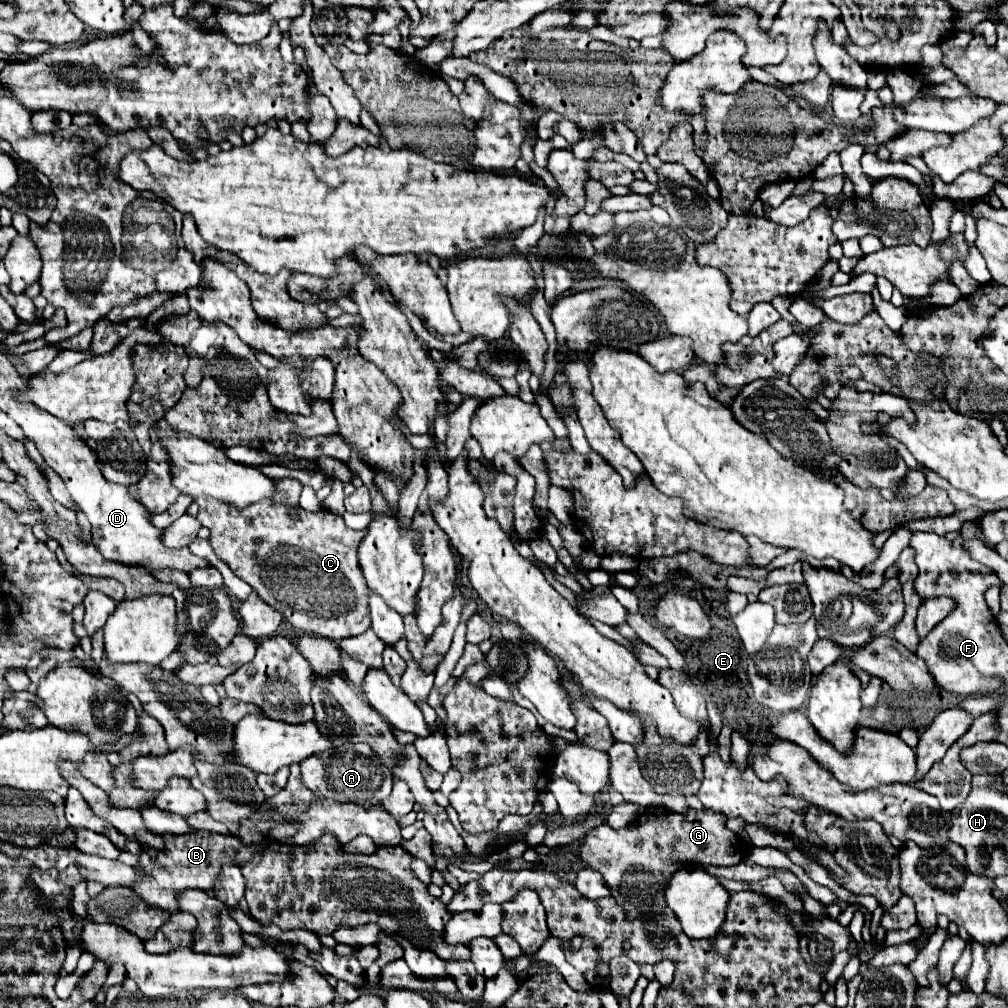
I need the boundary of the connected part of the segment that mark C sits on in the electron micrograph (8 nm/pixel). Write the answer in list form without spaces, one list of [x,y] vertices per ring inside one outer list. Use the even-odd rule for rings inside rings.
[[[208,497],[196,501],[200,505],[198,519],[210,529],[208,543],[214,553],[268,605],[276,607],[292,627],[336,643],[360,635],[370,627],[368,587],[356,553],[364,531],[348,529],[344,519],[330,511],[300,511],[302,519],[292,521],[288,519],[288,507],[270,501],[234,515],[230,515],[230,507],[222,501]]]

